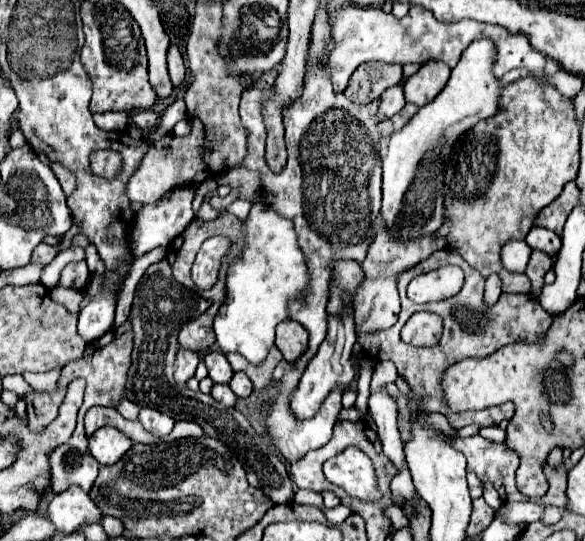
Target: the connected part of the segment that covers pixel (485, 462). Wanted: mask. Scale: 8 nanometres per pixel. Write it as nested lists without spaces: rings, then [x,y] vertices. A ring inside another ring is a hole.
[[[470,436],[470,438],[454,438],[452,446],[466,454],[468,458],[468,470],[474,470],[478,478],[488,478],[494,486],[496,474],[500,478],[500,486],[504,486],[504,500],[506,502],[526,502],[518,490],[516,490],[516,468],[518,468],[518,456],[514,450],[506,448],[504,444],[494,444],[482,436]]]

